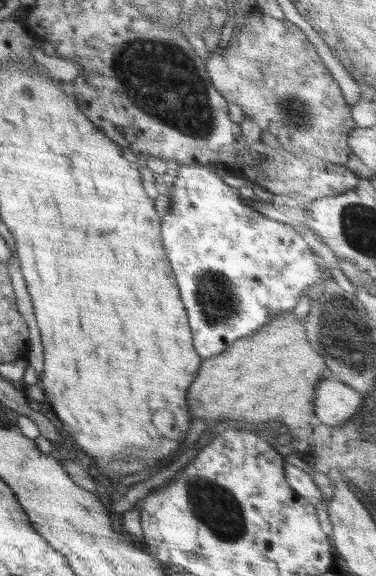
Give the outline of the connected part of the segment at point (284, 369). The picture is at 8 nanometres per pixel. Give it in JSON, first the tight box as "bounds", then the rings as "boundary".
{"bounds":[188,310,331,452],"boundary":[[[291,310],[282,312],[254,334],[236,340],[218,356],[203,359],[200,372],[188,390],[188,406],[192,408],[194,418],[208,418],[212,422],[227,420],[245,428],[256,428],[259,423],[280,420],[288,428],[284,448],[298,452],[310,450],[313,441],[311,433],[316,426],[310,422],[315,417],[314,390],[320,378],[331,375],[320,353],[308,343],[304,323],[305,320],[299,320]]]}

